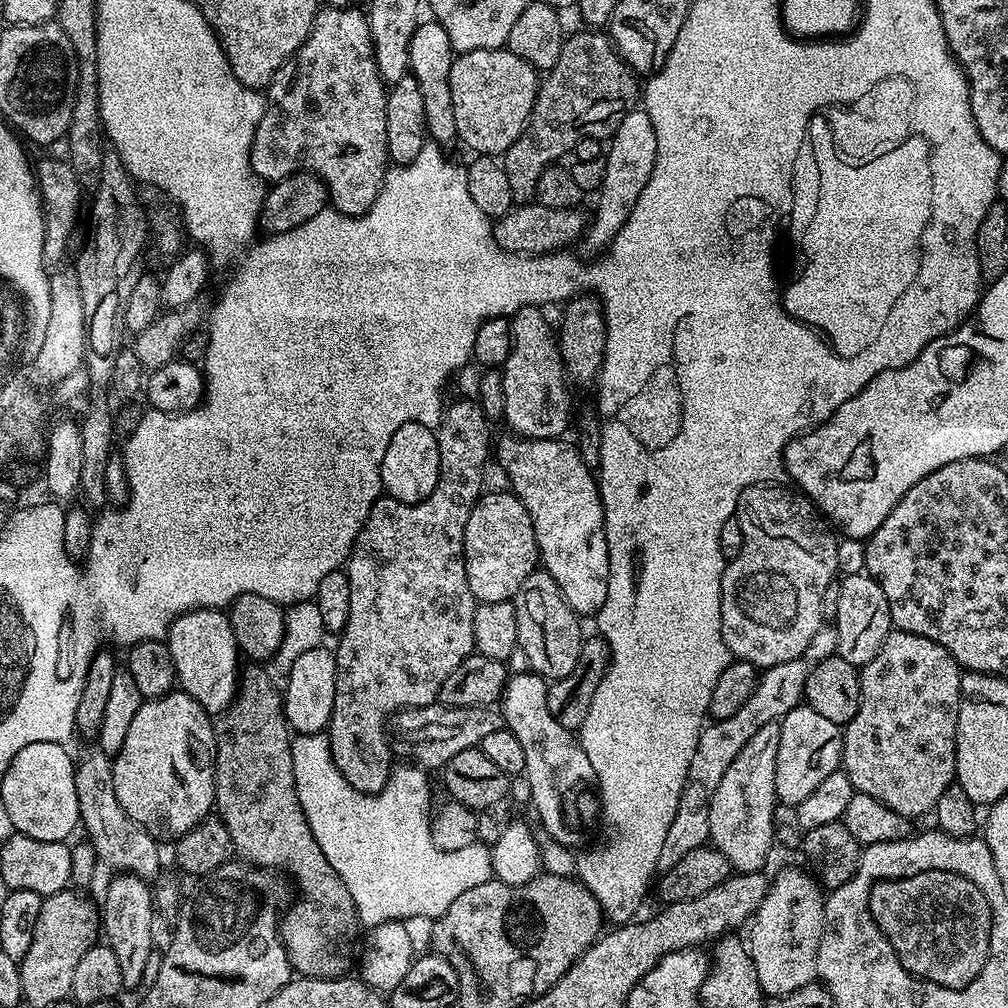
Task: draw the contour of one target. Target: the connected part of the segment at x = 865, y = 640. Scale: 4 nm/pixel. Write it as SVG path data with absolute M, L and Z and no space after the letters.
M867 574L848 576L841 579L838 610L834 627L837 632L837 648L835 655L846 658L855 668L863 668L882 650L882 642L886 642L888 633L893 631L894 625L890 606L886 602L886 594L882 594L882 586Z

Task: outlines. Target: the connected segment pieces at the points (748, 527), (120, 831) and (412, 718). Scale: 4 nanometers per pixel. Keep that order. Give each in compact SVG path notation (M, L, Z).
M771 483L751 484L738 498L734 518L742 526L744 541L740 553L725 563L720 583L722 638L735 659L750 662L758 670L803 656L815 632L821 628L822 598L826 594L826 586L837 579L836 567L840 564L840 552L832 537L833 529L816 505L791 487L772 487L776 486Z
M93 750L86 758L79 759L75 767L75 784L78 794L79 814L83 831L86 830L88 842L96 852L97 859L114 869L129 875L142 877L147 880L153 878L160 870L160 850L156 838L151 836L144 827L138 826L136 822L122 809L114 791L112 760L99 750Z
M439 702L426 707L407 708L389 717L387 731L399 746L414 750L415 763L425 769L443 769L450 758L461 750L479 747L482 739L504 728L504 716L489 705L478 707L450 707Z

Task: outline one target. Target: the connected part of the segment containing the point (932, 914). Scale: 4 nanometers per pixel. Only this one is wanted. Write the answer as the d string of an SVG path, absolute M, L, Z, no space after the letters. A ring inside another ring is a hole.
M929 869L913 875L910 882L887 882L886 890L889 892L888 908L896 915L889 918L886 931L894 946L900 950L902 962L910 970L921 974L926 982L944 989L964 989L964 984L980 968L988 944L988 908L978 886L969 883L964 877L956 878L955 870Z

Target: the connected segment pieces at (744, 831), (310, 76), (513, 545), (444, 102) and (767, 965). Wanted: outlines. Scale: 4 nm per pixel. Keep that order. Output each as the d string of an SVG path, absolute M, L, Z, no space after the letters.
M779 723L761 726L744 746L741 753L731 762L729 769L722 777L718 790L714 791L713 800L709 806L709 836L711 847L716 848L732 863L737 873L758 872L765 866L768 855L774 849L774 822L772 811L778 803L776 787L774 786L774 770L778 758L778 738L780 737Z
M356 6L321 7L291 68L289 76L279 77L280 85L278 80L275 86L267 89L268 105L258 122L258 130L254 130L250 150L254 174L265 182L275 182L295 172L313 172L323 178L328 187L331 207L347 216L360 216L374 206L374 198L378 198L384 175L390 167L386 146L388 88L378 74L367 15Z
M485 491L470 510L464 535L466 582L479 603L512 600L531 572L537 571L540 551L530 514L516 493Z
M435 22L417 23L414 38L410 38L410 62L408 63L410 75L418 82L422 90L422 106L426 106L426 126L428 135L435 143L448 146L448 143L457 139L454 98L450 90L450 70L454 59L450 34L441 24Z
M784 868L771 877L766 898L750 921L750 951L765 997L785 996L817 979L818 946L824 933L825 893L803 868Z

